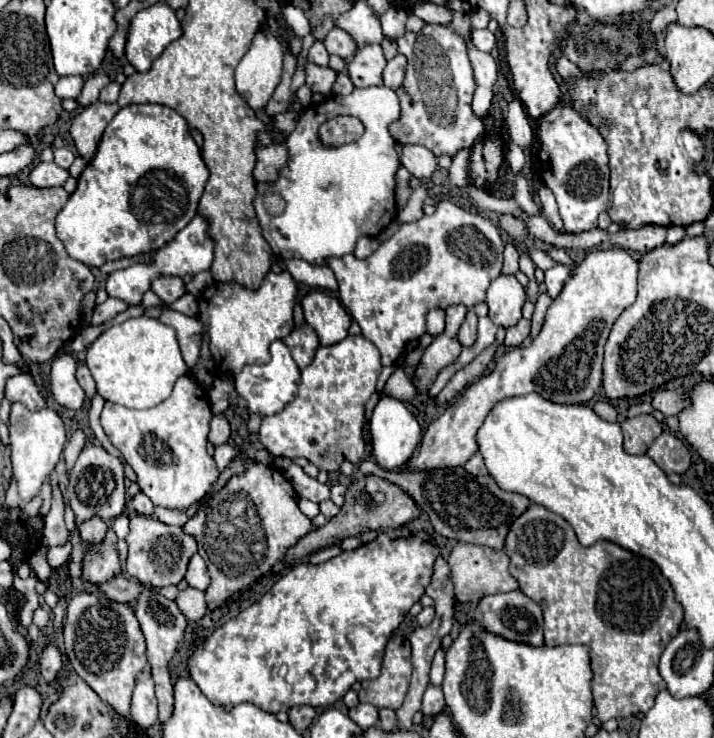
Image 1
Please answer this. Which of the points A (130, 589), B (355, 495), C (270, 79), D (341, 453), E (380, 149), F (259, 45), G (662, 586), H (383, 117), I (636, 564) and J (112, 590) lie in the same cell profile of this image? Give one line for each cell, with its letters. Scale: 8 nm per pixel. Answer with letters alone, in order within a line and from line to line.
A J
B
C F
D
E H
G I

